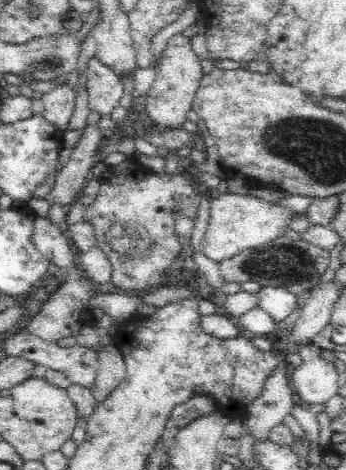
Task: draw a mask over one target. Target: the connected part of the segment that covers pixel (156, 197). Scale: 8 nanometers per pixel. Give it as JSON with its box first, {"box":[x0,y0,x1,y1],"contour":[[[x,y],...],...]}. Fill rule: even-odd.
{"box":[83,155,200,291],"contour":[[[132,155],[127,156],[125,161],[121,161],[119,165],[108,165],[105,167],[99,178],[101,188],[98,195],[94,198],[95,201],[93,201],[91,205],[84,207],[85,211],[83,211],[83,222],[85,222],[85,224],[89,224],[89,228],[91,228],[96,241],[96,246],[105,254],[105,257],[111,266],[110,283],[115,285],[115,287],[123,289],[123,291],[143,291],[148,289],[148,287],[159,285],[163,280],[165,280],[165,277],[169,272],[169,267],[175,266],[175,264],[177,264],[182,257],[185,256],[185,246],[176,231],[176,216],[181,214],[181,216],[194,221],[199,217],[200,207],[200,195],[197,191],[195,191],[195,187],[193,187],[193,183],[191,183],[187,174],[187,171],[181,168],[175,173],[168,173],[165,170],[163,173],[154,173],[139,163]]]}

